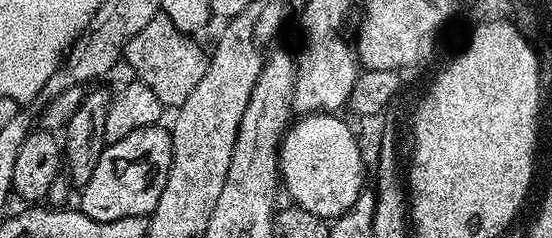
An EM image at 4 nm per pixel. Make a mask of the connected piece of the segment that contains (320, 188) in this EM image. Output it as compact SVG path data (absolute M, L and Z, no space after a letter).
M332 112L305 114L289 125L278 149L278 174L299 209L325 220L346 213L366 188L360 146L351 128Z

